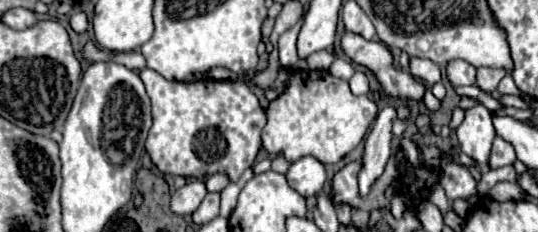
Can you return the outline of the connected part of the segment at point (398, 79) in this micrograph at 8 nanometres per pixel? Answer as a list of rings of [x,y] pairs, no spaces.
[[[351,32],[343,34],[341,46],[353,62],[369,68],[377,76],[383,92],[389,98],[405,102],[423,102],[425,84],[413,78],[409,72],[397,68],[393,64],[393,54],[387,46],[375,40],[365,40]]]

